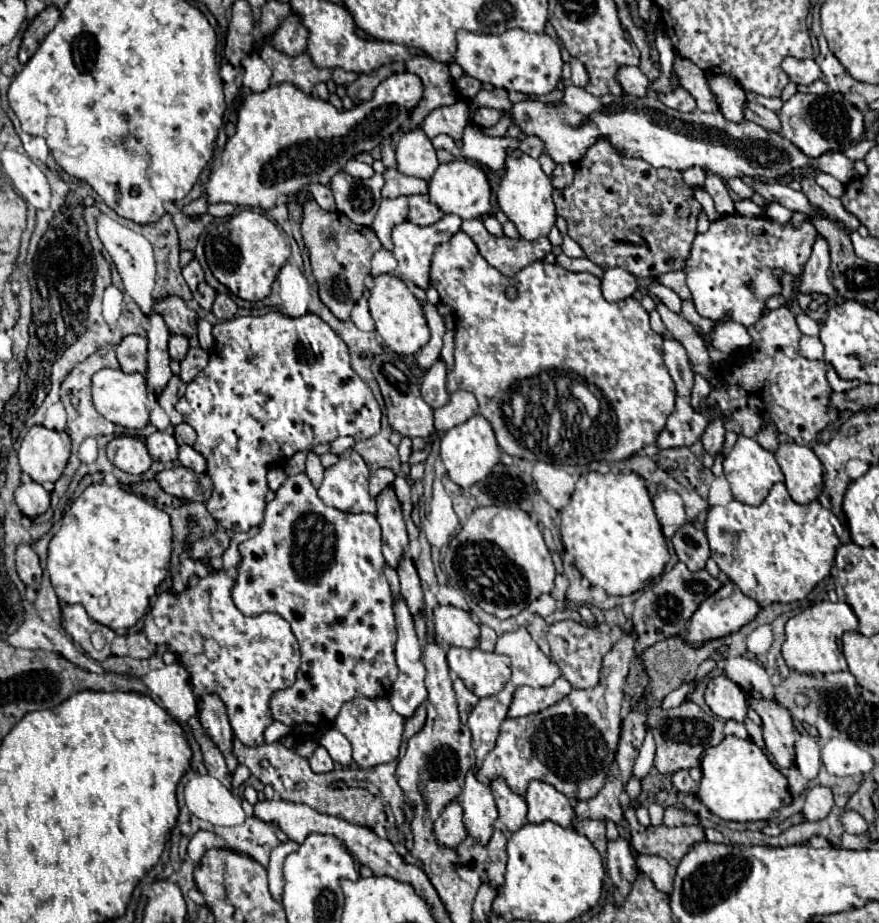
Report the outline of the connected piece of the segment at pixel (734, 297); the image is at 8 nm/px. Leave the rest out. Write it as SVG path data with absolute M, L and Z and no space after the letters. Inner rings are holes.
M737 214L719 218L711 224L709 232L697 234L685 266L687 286L697 312L711 320L719 320L725 312L731 312L735 322L747 328L753 326L761 318L765 300L781 292L781 274L789 272L799 276L803 272L813 242L815 228L809 222L793 228L791 224L779 226L769 218L745 218ZM747 280L753 282L753 288L745 286Z

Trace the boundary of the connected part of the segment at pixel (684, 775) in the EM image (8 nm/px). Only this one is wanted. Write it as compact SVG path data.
M677 770L673 774L673 786L677 792L685 792L685 794L695 794L697 792L697 784L691 780L687 770Z

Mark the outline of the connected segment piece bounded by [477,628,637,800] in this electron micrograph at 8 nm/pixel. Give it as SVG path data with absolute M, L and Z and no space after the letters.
M621 628L621 638L613 644L603 658L601 680L589 690L571 690L561 702L531 716L507 718L501 724L495 748L487 754L477 780L491 786L493 780L503 778L507 786L523 796L531 780L541 780L557 788L567 798L589 800L603 788L609 764L613 762L619 736L621 718L619 708L623 702L625 678L635 660L637 634L633 628Z

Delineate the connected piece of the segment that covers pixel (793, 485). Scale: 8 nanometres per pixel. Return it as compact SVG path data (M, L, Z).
M779 444L775 458L785 474L785 486L797 504L809 504L823 490L823 466L815 452L801 444Z

